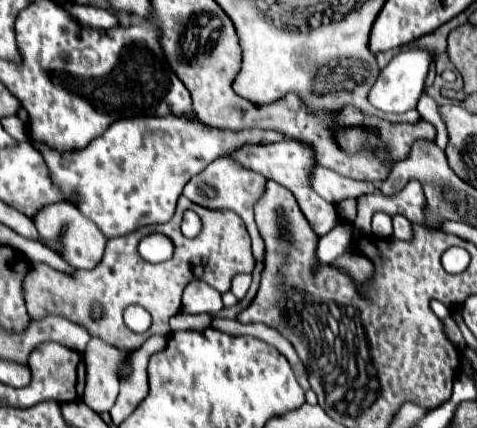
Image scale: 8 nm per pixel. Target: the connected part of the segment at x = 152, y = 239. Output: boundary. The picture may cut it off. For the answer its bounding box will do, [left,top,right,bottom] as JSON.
[139,234,174,263]

